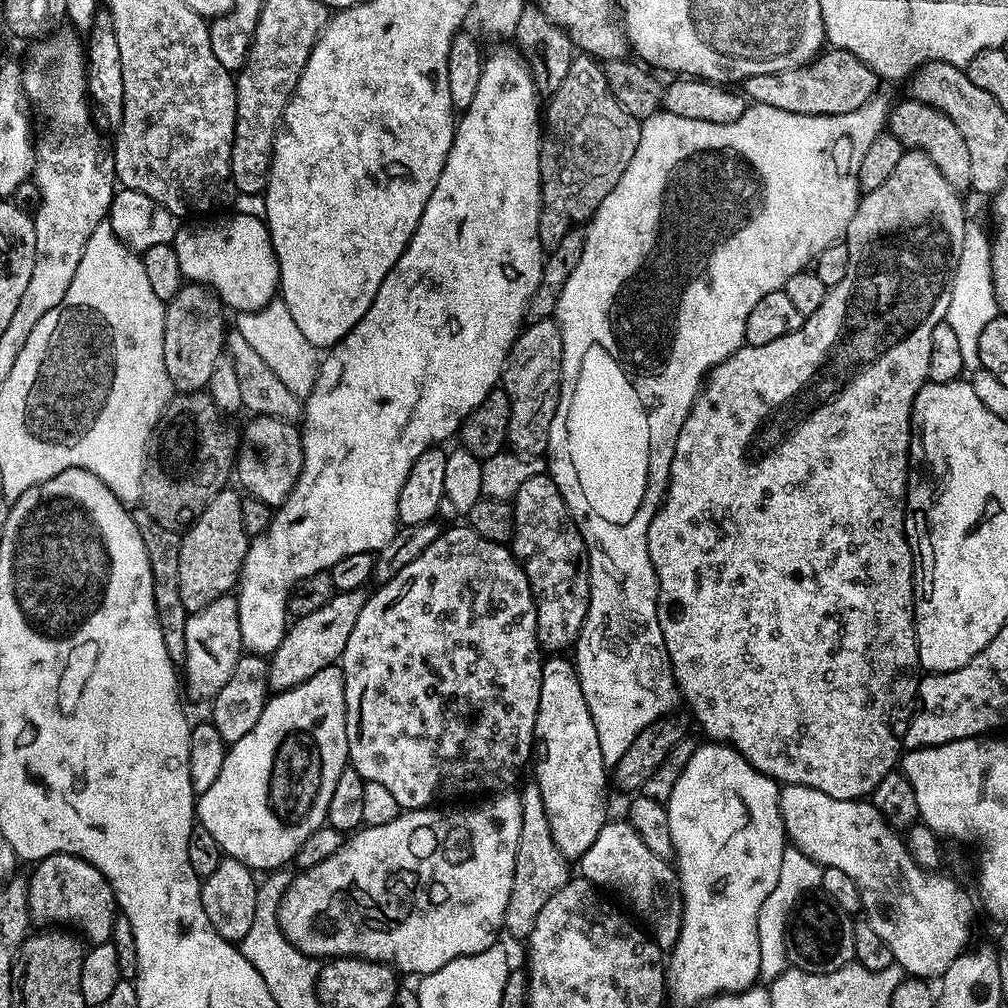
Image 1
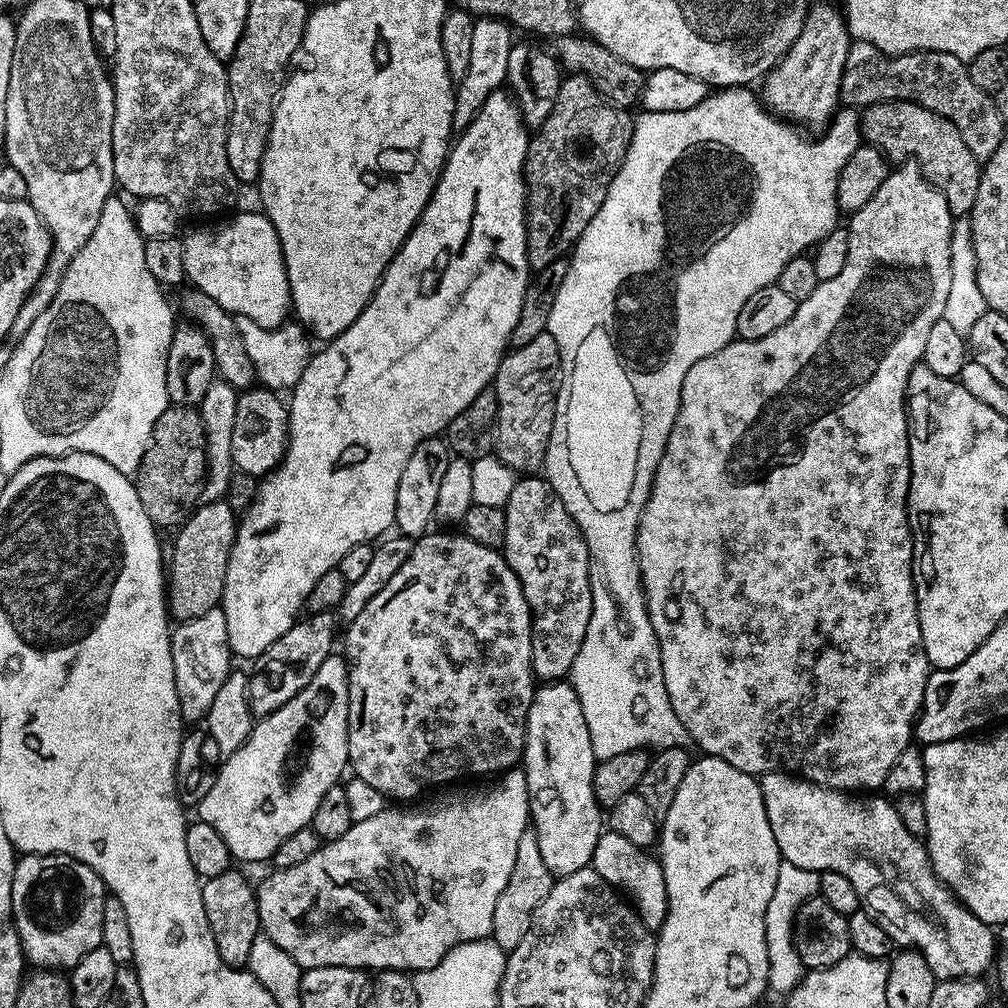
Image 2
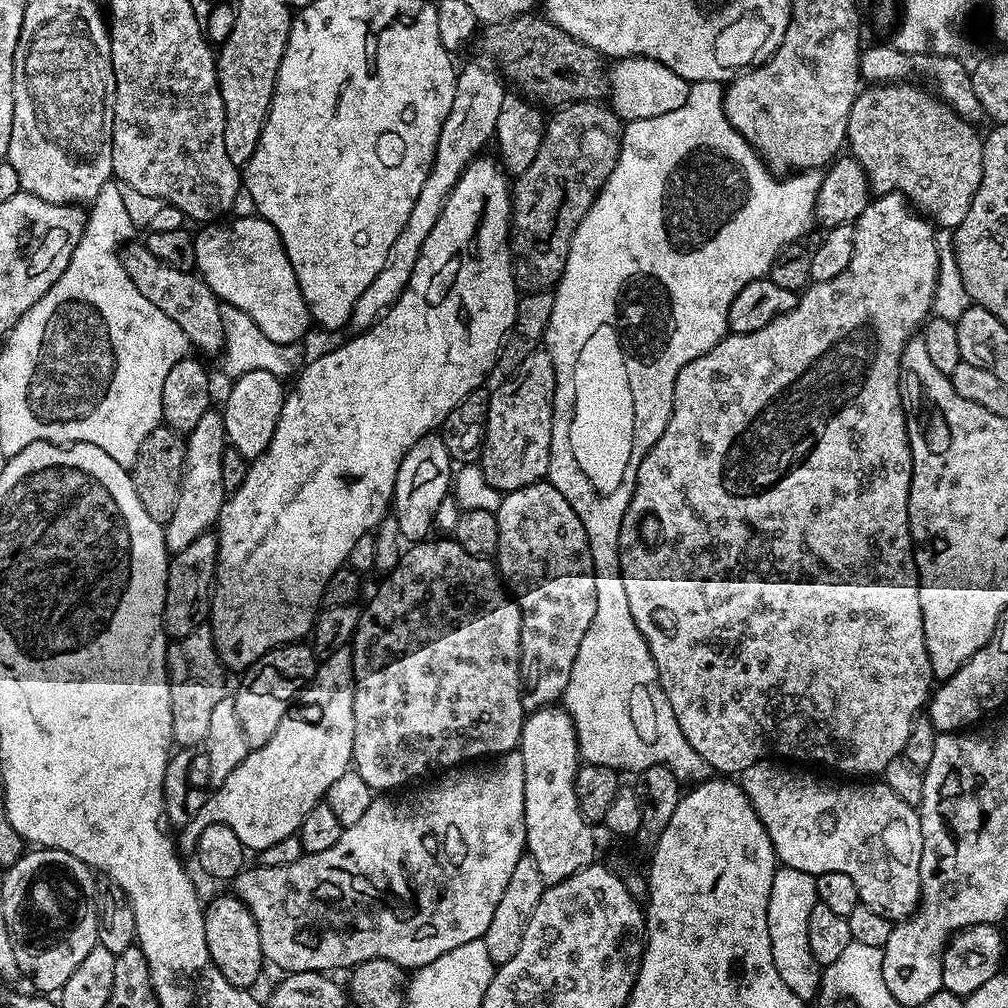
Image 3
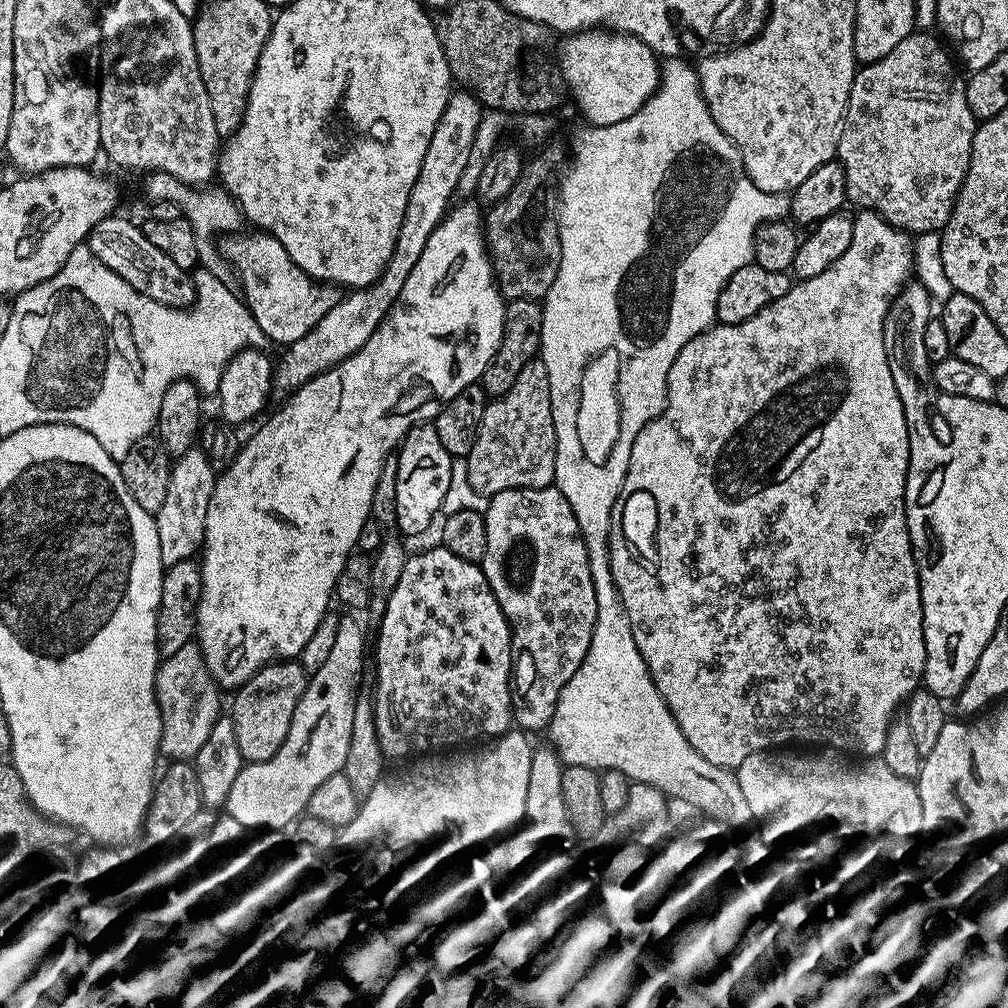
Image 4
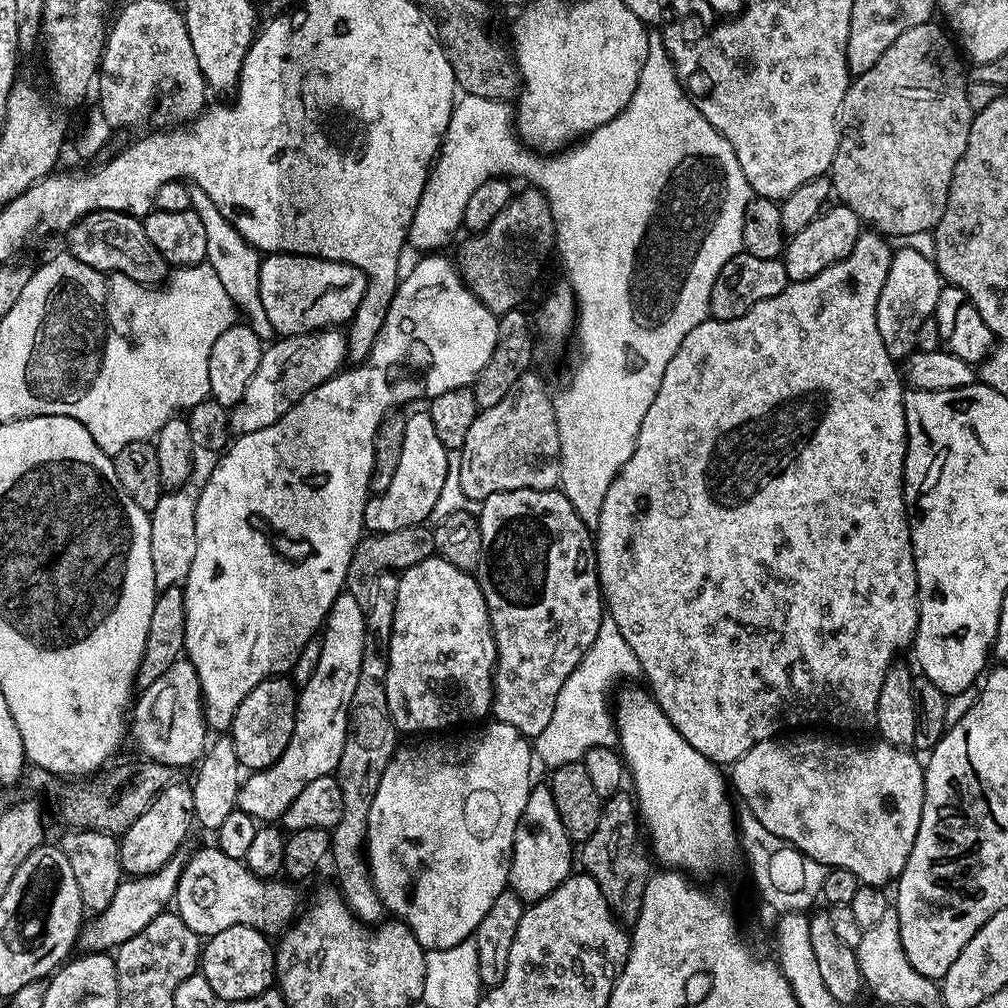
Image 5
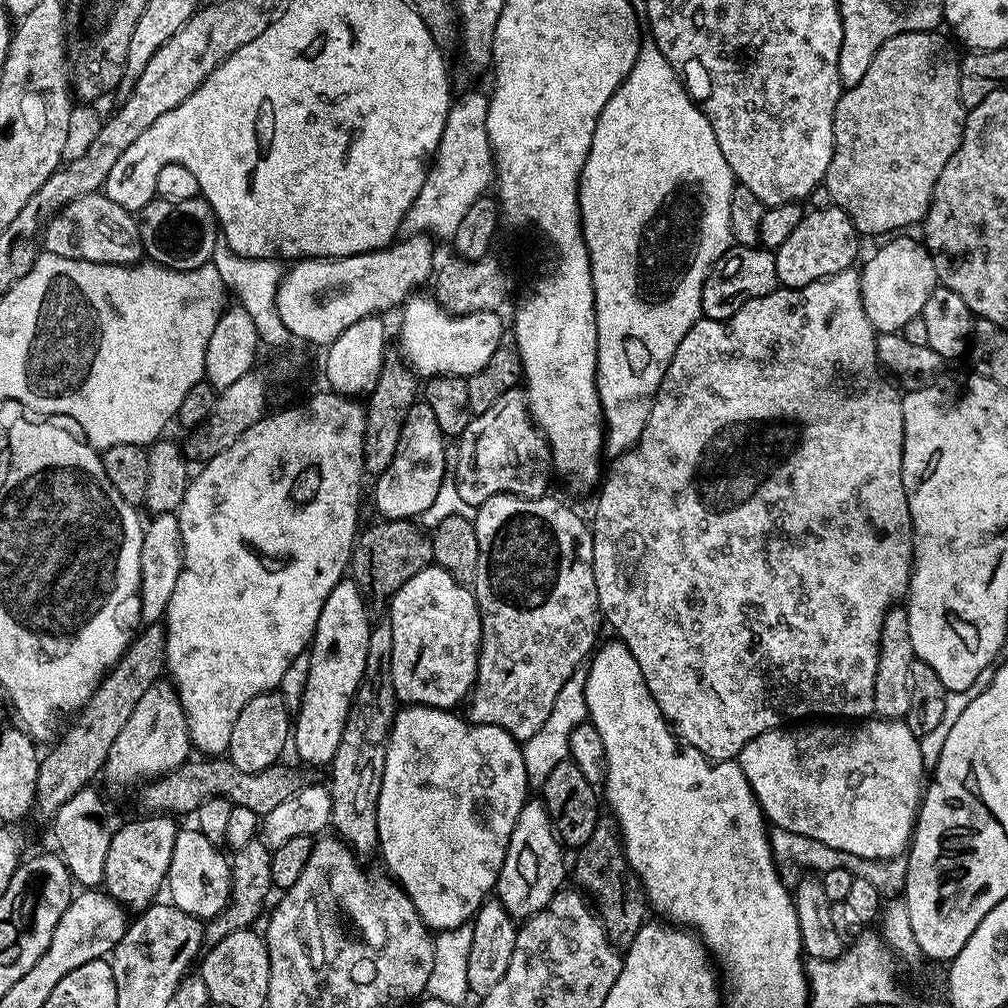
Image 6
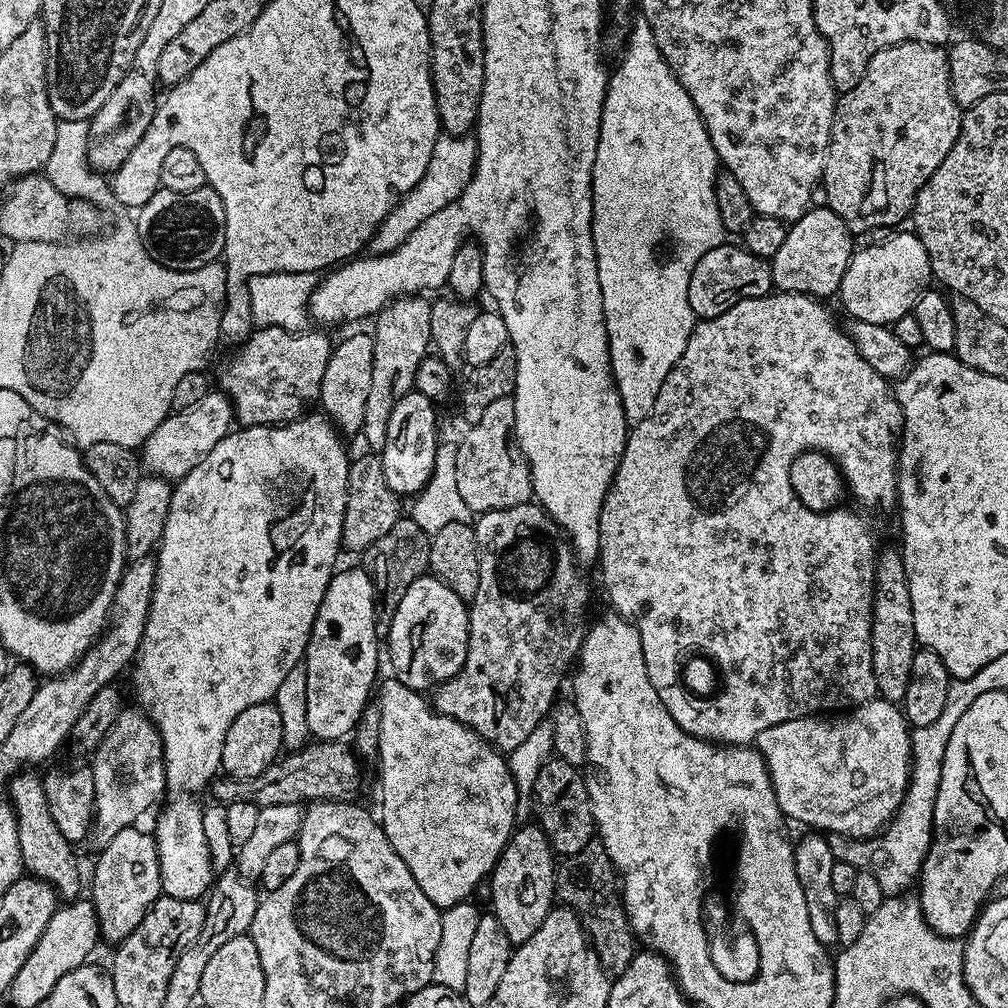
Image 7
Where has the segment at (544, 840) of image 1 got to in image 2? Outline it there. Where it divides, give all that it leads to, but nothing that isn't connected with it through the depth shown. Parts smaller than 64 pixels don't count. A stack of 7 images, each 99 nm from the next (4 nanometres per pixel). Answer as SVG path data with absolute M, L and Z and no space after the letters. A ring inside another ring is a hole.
M531 830L524 832L518 842L518 855L514 857L514 870L510 870L510 882L506 882L506 890L498 894L498 903L494 905L494 922L490 939L498 942L498 946L502 946L505 954L513 952L518 942L526 938L526 930L530 930L534 910L542 906L542 898L550 894L553 883L554 877L550 870L546 870L546 861L542 859L535 832Z

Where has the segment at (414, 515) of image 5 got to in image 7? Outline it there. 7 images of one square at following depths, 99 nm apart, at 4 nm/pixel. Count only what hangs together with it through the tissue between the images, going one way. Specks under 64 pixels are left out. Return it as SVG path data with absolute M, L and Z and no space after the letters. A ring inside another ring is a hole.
M418 391L407 392L402 398L398 398L398 406L394 406L394 414L390 414L390 422L386 428L386 446L378 455L382 474L386 478L386 486L394 490L401 498L412 498L419 494L427 486L432 477L432 472L436 468L436 412L437 405L433 404L426 394Z

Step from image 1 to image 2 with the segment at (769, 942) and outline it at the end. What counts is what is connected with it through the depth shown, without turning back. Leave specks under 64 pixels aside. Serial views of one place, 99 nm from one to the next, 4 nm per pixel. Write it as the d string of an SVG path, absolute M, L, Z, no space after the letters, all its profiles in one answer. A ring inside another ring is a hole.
M781 863L778 870L778 882L774 886L774 894L770 898L770 906L766 906L766 958L768 959L768 986L774 993L787 994L800 985L805 974L802 958L798 958L798 950L794 948L792 923L802 906L811 896L820 890L820 872L802 870L802 866Z

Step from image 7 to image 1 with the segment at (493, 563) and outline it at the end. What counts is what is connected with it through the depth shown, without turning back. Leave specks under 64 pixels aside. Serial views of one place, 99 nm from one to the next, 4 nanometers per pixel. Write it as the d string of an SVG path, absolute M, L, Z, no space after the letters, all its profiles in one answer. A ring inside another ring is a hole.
M547 474L526 478L512 509L516 529L510 547L513 556L524 568L536 603L537 645L548 654L567 653L580 637L586 614L592 606L588 551L584 539L568 512L558 486Z

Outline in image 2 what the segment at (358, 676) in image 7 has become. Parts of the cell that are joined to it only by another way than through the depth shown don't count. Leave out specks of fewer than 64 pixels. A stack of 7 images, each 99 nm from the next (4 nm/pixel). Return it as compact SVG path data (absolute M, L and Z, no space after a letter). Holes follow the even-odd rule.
M333 654L326 658L326 662L322 662L322 666L318 666L318 674L314 674L314 678L305 688L300 691L294 698L290 698L290 702L286 702L286 706L278 706L278 710L274 710L269 716L259 717L253 723L250 738L242 746L238 746L238 750L227 753L223 757L224 765L221 766L220 772L215 773L216 781L214 786L210 786L210 794L206 794L206 798L202 798L202 802L198 806L199 819L205 820L208 824L214 826L214 830L218 830L218 834L222 834L222 842L226 842L226 846L230 850L230 854L237 861L240 860L264 860L271 861L274 850L278 850L278 846L282 846L282 842L286 842L286 838L290 838L290 834L294 834L294 830L302 830L309 827L314 818L314 810L318 810L318 802L322 802L322 798L326 795L326 790L330 790L330 786L341 783L340 775L346 772L349 767L348 762L348 662L343 655Z

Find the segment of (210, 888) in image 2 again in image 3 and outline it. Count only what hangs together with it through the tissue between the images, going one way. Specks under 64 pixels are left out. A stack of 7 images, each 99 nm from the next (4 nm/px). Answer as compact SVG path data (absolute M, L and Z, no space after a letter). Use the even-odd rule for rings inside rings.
M234 894L216 896L209 904L207 901L204 908L204 933L210 958L222 978L226 978L226 982L236 988L251 989L251 984L259 978L260 971L266 968L258 922L254 922L254 914L250 914L248 907Z

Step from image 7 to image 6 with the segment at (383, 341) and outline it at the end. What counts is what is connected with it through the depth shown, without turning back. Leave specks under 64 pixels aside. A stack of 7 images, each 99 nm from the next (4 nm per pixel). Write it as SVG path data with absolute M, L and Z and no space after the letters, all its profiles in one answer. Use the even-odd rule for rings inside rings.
M389 359L381 370L377 384L366 396L366 430L364 431L364 471L375 478L394 462L398 438L402 438L402 422L410 414L410 406L418 402L418 377L407 363Z

